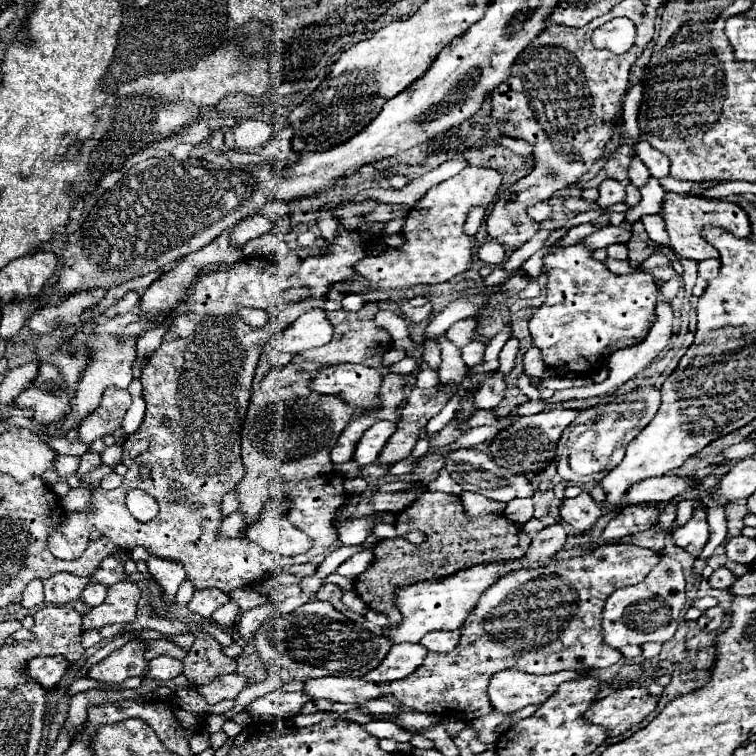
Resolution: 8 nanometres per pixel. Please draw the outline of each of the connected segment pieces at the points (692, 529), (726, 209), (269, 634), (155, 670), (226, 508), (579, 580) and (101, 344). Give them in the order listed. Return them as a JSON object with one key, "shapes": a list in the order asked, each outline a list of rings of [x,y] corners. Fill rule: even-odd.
{"shapes":[[[[702,503],[694,507],[694,515],[686,525],[672,531],[674,543],[678,547],[686,549],[688,553],[692,553],[694,557],[698,557],[700,549],[706,545],[708,535],[710,535],[710,529],[708,529],[708,521],[706,521],[706,507]]],[[[666,193],[664,203],[660,207],[660,217],[666,223],[666,231],[670,237],[670,249],[684,259],[694,259],[694,261],[704,261],[710,257],[718,257],[718,251],[702,237],[702,229],[706,225],[718,225],[726,229],[728,233],[736,237],[748,237],[750,235],[750,221],[746,221],[746,213],[740,205],[730,203],[726,199],[710,199],[702,195],[692,195],[692,193]]],[[[314,599],[292,613],[266,619],[254,635],[254,647],[270,675],[264,683],[256,683],[252,689],[246,689],[244,697],[236,697],[236,713],[252,699],[262,697],[288,681],[304,681],[324,675],[362,677],[362,673],[368,673],[378,665],[378,661],[382,661],[382,657],[386,657],[390,643],[384,635],[374,635],[368,629],[358,627],[330,603]]],[[[160,655],[148,663],[148,673],[144,679],[158,679],[168,681],[182,673],[182,661],[170,655]]],[[[232,489],[232,491],[228,491],[226,495],[224,495],[224,501],[222,501],[222,515],[226,517],[226,515],[230,515],[232,511],[236,511],[238,509],[238,497],[236,497],[236,489]]],[[[612,543],[602,545],[596,551],[584,557],[572,557],[564,561],[552,561],[546,567],[538,569],[520,569],[500,577],[492,587],[488,587],[468,619],[460,627],[460,643],[450,653],[428,653],[424,663],[408,677],[390,681],[386,685],[388,693],[396,703],[412,709],[432,713],[436,717],[454,717],[462,721],[478,719],[495,712],[489,706],[487,694],[488,681],[494,673],[502,669],[516,669],[524,673],[554,673],[562,669],[572,671],[596,671],[602,667],[610,667],[620,661],[620,651],[610,649],[602,641],[602,609],[610,593],[620,587],[640,583],[652,567],[658,563],[658,555],[652,549],[644,549],[632,543]]],[[[128,313],[128,315],[122,315],[122,317],[118,315],[118,317],[114,317],[114,319],[106,319],[106,321],[100,321],[100,323],[94,325],[92,333],[98,335],[98,337],[90,339],[90,345],[94,347],[94,357],[92,357],[92,361],[90,361],[90,367],[84,371],[84,375],[82,375],[82,379],[80,379],[80,383],[78,383],[76,397],[72,399],[72,415],[70,415],[64,423],[60,423],[58,427],[52,427],[50,433],[62,435],[62,433],[66,433],[72,425],[78,425],[90,411],[96,409],[96,405],[100,405],[100,395],[102,395],[102,391],[104,391],[106,387],[116,385],[116,387],[124,387],[124,389],[126,389],[126,387],[130,385],[130,381],[134,379],[134,377],[132,377],[132,363],[134,363],[134,359],[136,359],[136,339],[132,337],[132,339],[126,339],[124,343],[116,343],[114,335],[120,335],[120,333],[124,331],[124,327],[126,327],[128,323],[132,323],[132,321],[136,321],[136,319],[138,319],[136,313]]]]}

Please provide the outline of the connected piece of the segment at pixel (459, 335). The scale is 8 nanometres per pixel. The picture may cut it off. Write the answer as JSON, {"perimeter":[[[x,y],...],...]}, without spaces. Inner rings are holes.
{"perimeter":[[[464,319],[464,321],[454,323],[454,325],[444,333],[444,337],[446,337],[448,341],[452,341],[456,347],[464,347],[464,345],[468,345],[468,341],[472,341],[474,327],[478,327],[478,321],[476,321],[476,319]]]}

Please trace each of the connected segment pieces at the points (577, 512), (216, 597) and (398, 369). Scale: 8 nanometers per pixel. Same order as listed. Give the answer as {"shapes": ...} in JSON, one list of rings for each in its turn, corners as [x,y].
{"shapes":[[[[582,491],[578,497],[562,501],[560,517],[566,519],[576,531],[586,531],[598,523],[598,519],[602,517],[602,509],[586,491]]],[[[204,589],[196,591],[194,597],[188,603],[188,609],[192,613],[198,613],[202,617],[210,617],[218,607],[222,607],[228,601],[228,595],[218,589]]],[[[404,357],[400,363],[392,365],[390,371],[392,371],[392,373],[412,373],[414,369],[418,369],[418,365],[420,365],[420,363],[418,363],[414,357]]]]}

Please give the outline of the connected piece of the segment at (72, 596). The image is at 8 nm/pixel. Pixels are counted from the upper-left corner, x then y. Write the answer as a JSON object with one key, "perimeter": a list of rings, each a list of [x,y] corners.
{"perimeter":[[[56,573],[44,581],[44,595],[48,603],[70,603],[80,597],[84,587],[90,583],[92,575],[80,577],[74,573]]]}

